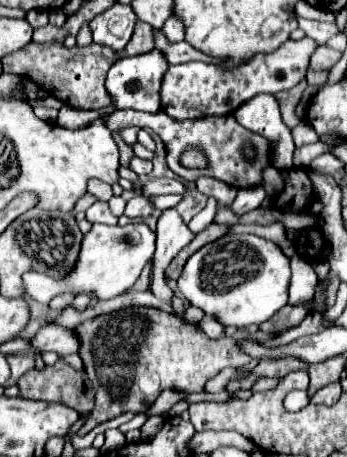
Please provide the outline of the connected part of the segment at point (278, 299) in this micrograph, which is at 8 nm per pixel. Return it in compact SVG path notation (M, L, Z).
M227 234L191 256L177 284L191 306L215 316L223 326L247 328L269 320L287 304L289 280L289 258L277 244L253 234Z

